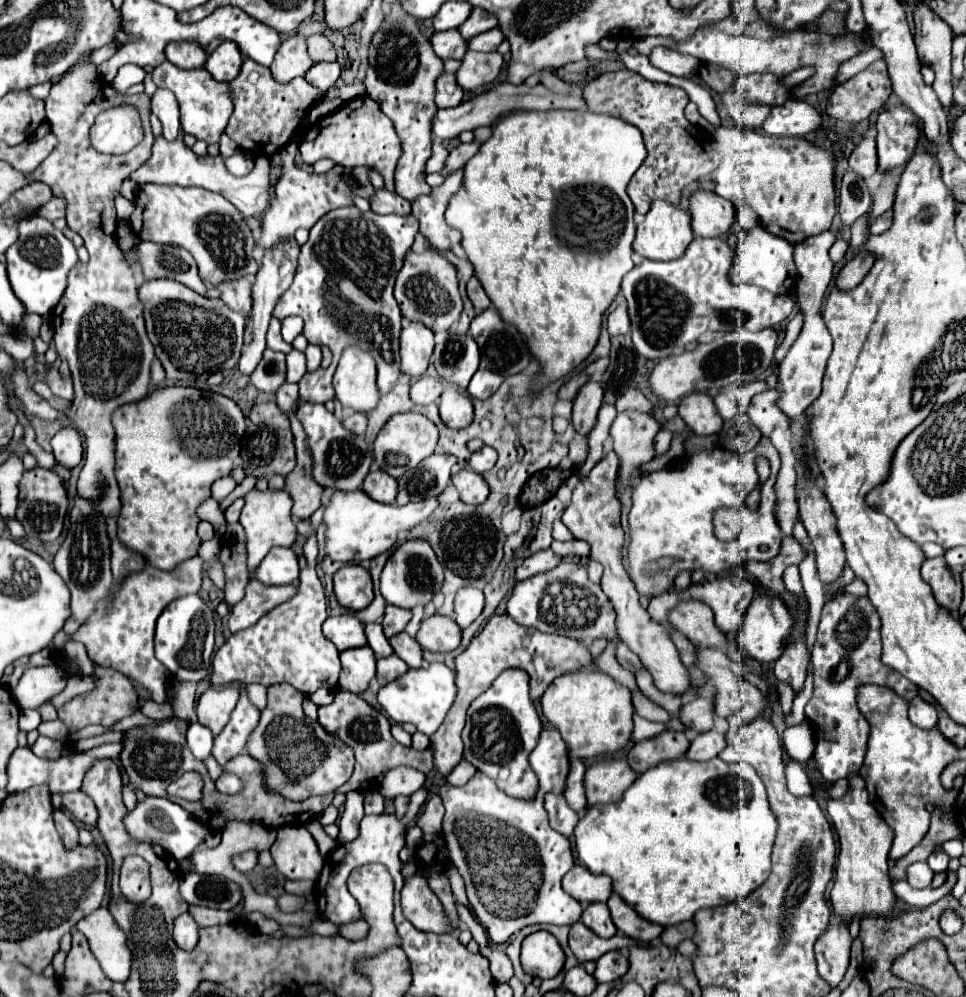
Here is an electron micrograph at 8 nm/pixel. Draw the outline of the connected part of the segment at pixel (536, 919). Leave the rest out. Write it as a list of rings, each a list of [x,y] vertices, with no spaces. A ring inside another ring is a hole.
[[[558,729],[542,731],[538,745],[530,753],[530,765],[540,779],[540,791],[534,801],[508,797],[482,771],[476,771],[462,787],[440,787],[446,807],[442,831],[450,861],[460,871],[468,901],[494,943],[506,943],[510,935],[532,923],[574,925],[582,915],[580,903],[562,889],[562,875],[574,867],[570,841],[550,829],[544,811],[544,795],[548,791],[562,793],[570,769],[568,749]],[[540,889],[542,905],[536,903]]]

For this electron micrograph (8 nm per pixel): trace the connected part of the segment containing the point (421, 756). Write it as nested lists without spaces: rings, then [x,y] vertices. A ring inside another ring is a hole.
[[[338,691],[334,697],[334,703],[324,705],[318,709],[318,723],[330,733],[336,735],[344,745],[354,749],[356,755],[356,769],[354,775],[350,777],[350,781],[342,787],[342,793],[348,791],[372,791],[380,785],[382,777],[386,771],[398,767],[398,765],[406,765],[406,767],[414,767],[422,773],[428,773],[434,763],[432,763],[432,753],[430,749],[426,751],[414,751],[412,747],[404,747],[400,745],[392,735],[390,735],[390,723],[388,719],[380,713],[380,711],[372,711],[372,707],[360,697],[354,695],[350,691]]]

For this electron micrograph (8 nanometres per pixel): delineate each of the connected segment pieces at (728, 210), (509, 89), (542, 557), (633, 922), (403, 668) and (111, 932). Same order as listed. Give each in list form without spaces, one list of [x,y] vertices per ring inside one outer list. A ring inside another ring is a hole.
[[[696,191],[690,197],[692,231],[696,237],[722,237],[734,223],[734,205],[710,191]]]
[[[500,83],[496,87],[492,87],[490,91],[484,91],[480,95],[470,97],[468,101],[460,103],[458,107],[450,107],[450,109],[438,109],[434,121],[432,121],[432,135],[438,141],[446,141],[446,139],[454,139],[458,137],[462,131],[474,131],[476,127],[482,125],[490,125],[494,123],[500,115],[510,113],[510,111],[520,111],[520,109],[586,109],[586,101],[582,97],[582,93],[576,89],[572,93],[554,93],[550,89],[546,89],[544,85],[536,85],[536,87],[528,87],[528,85],[508,85],[508,83]]]
[[[544,549],[540,553],[536,553],[534,557],[528,557],[518,569],[516,569],[516,581],[524,581],[526,577],[532,577],[536,573],[544,573],[554,569],[558,563],[562,561],[562,557],[554,555],[552,549]]]
[[[612,893],[610,901],[608,901],[610,913],[612,913],[612,921],[616,925],[618,931],[622,931],[624,935],[636,939],[636,941],[644,941],[650,943],[652,939],[658,939],[664,931],[662,925],[654,925],[650,921],[646,921],[644,917],[640,917],[630,905],[626,905],[626,901]]]
[[[390,655],[390,657],[386,657],[386,659],[378,659],[376,667],[378,667],[376,679],[378,679],[378,683],[380,683],[382,687],[388,685],[390,681],[398,679],[400,675],[404,675],[404,673],[408,671],[408,665],[406,665],[398,655]]]
[[[102,907],[78,921],[76,927],[88,937],[92,953],[100,961],[104,973],[112,981],[126,981],[130,975],[130,951],[126,949],[126,935],[114,925],[110,911]]]

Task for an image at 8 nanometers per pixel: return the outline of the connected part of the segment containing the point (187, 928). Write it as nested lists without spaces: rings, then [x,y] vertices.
[[[182,913],[176,921],[174,921],[174,939],[178,943],[178,947],[190,951],[198,945],[200,941],[200,925],[196,923],[196,919],[190,913]]]

